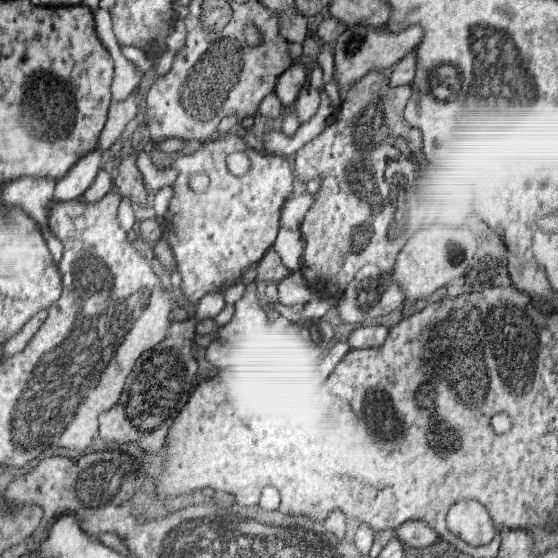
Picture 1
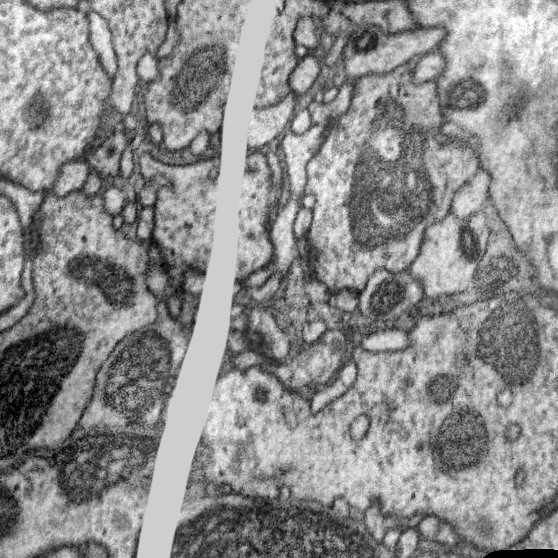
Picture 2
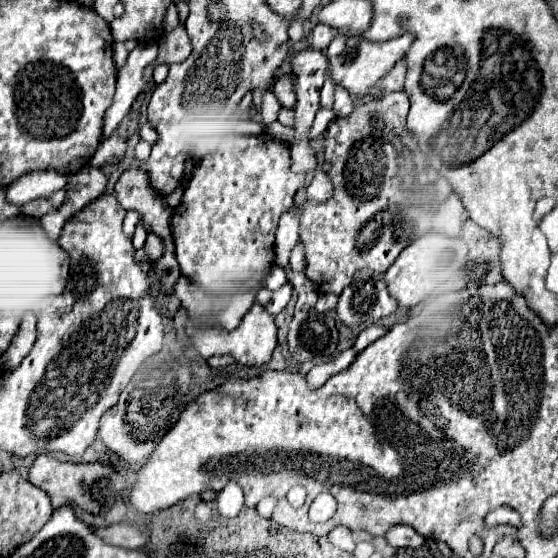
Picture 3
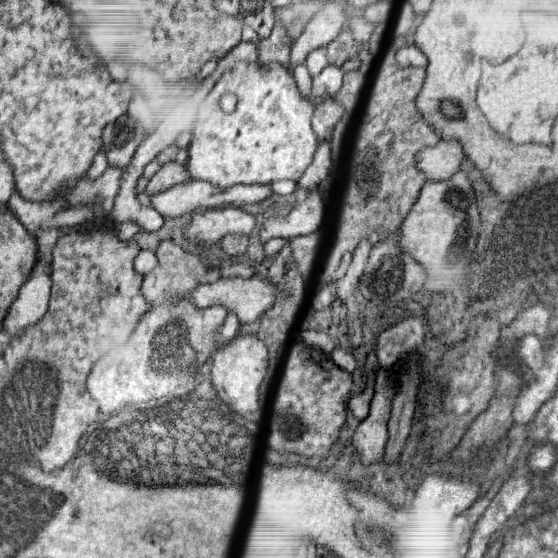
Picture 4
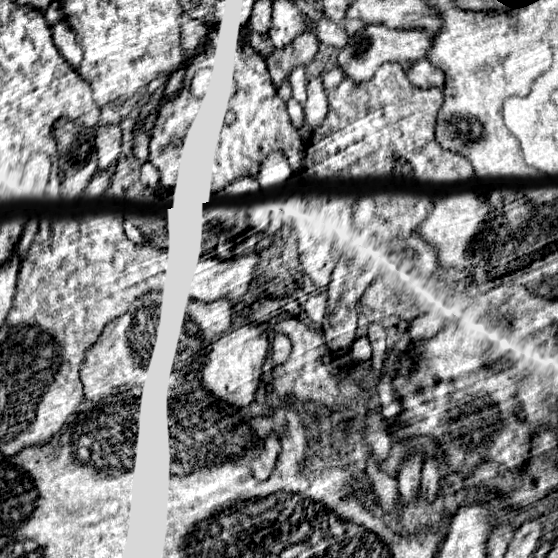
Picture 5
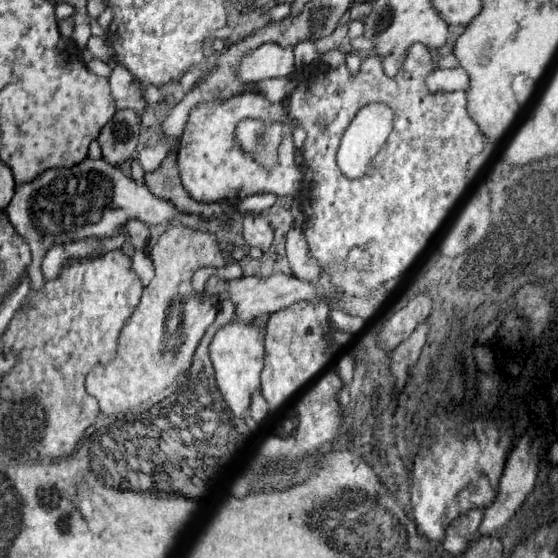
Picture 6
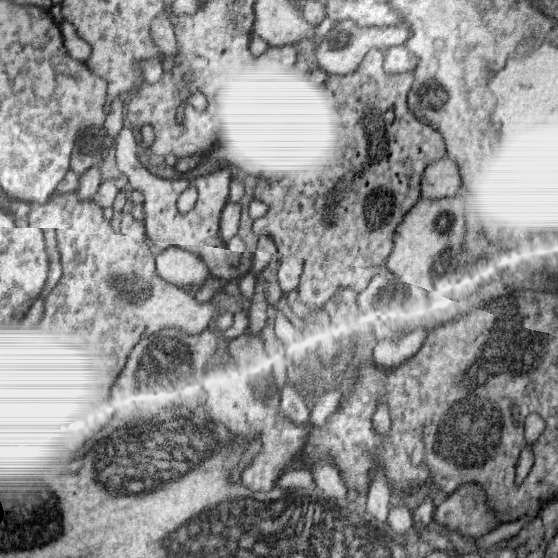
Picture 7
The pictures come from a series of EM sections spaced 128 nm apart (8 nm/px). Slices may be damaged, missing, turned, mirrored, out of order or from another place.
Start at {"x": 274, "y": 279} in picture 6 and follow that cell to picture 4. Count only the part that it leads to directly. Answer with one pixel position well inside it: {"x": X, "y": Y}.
{"x": 248, "y": 297}

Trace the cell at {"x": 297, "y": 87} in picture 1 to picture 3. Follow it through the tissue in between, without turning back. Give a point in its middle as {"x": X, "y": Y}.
{"x": 284, "y": 90}

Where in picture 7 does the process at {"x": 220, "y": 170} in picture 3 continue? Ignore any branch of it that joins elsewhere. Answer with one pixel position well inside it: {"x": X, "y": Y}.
{"x": 194, "y": 238}

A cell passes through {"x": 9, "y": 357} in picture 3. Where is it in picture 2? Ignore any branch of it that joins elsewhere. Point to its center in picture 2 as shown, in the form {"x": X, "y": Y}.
{"x": 7, "y": 319}

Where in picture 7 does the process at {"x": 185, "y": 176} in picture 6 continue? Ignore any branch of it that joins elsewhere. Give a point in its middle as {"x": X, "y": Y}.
{"x": 213, "y": 55}

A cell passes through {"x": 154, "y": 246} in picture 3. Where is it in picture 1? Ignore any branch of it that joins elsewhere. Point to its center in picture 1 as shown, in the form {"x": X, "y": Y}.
{"x": 151, "y": 230}

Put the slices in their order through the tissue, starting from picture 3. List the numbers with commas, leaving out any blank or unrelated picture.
3, 1, 2, 7, 5, 4, 6

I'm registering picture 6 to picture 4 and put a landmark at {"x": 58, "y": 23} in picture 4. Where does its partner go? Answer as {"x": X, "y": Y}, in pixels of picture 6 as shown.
{"x": 50, "y": 23}

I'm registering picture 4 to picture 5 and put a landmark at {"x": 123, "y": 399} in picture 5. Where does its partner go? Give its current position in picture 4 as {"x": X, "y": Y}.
{"x": 144, "y": 420}

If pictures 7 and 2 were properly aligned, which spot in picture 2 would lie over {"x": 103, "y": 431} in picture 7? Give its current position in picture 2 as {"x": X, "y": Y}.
{"x": 65, "y": 429}

